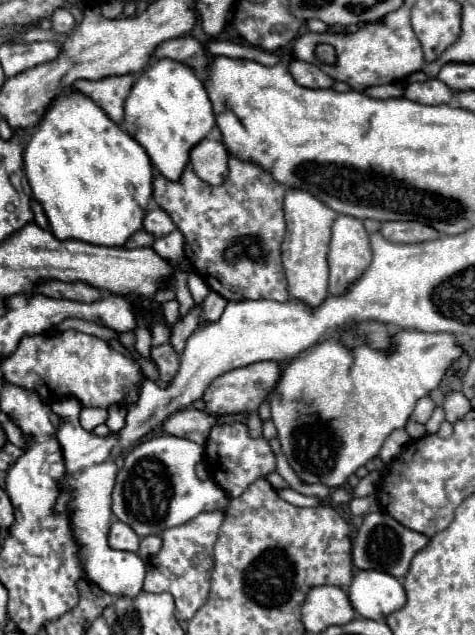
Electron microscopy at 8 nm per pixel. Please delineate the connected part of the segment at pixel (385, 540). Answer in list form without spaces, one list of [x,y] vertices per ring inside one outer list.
[[[385,511],[367,513],[363,519],[363,525],[359,527],[357,537],[353,539],[353,565],[357,569],[385,571],[385,573],[401,579],[407,573],[407,567],[409,567],[415,551],[421,551],[425,545],[427,545],[427,537],[423,533],[403,527],[389,513],[385,513]]]

